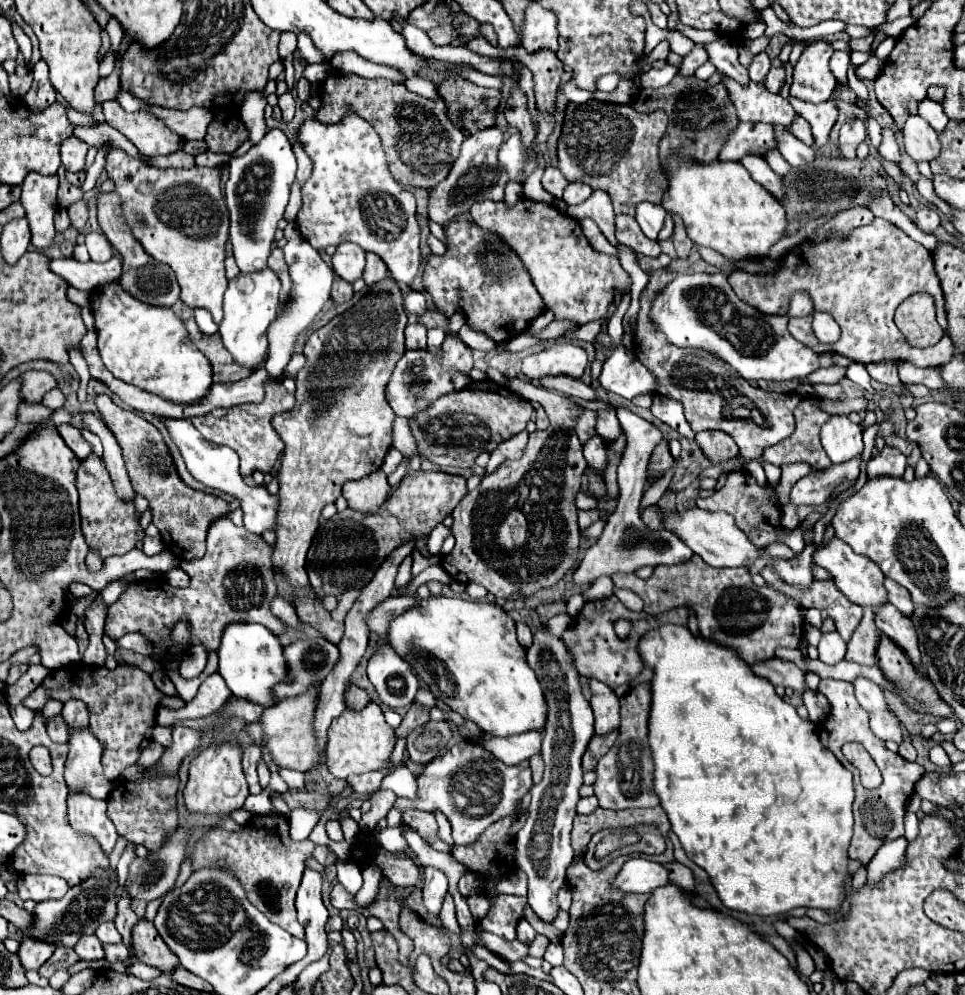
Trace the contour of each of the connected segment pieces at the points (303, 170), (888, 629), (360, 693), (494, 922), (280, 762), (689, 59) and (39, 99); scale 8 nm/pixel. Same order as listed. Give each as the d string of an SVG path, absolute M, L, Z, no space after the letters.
M296 133L296 141L294 141L294 153L298 157L298 175L296 175L296 181L302 187L304 181L308 181L308 177L312 173L312 163L314 161L310 161L310 155L302 149L302 141L298 139L298 133Z
M886 601L886 605L880 605L876 611L876 627L890 637L896 645L900 645L912 663L920 667L920 651L918 651L918 637L912 627L912 621L908 617L902 617L898 609L894 609L892 603Z
M350 685L348 693L346 693L346 705L352 709L362 709L366 703L370 703L370 697L364 689L358 689L356 685Z
M496 895L486 917L476 921L476 927L500 935L504 939L516 939L516 923L522 917L524 905L526 905L526 897Z
M310 689L308 693L298 695L294 699L284 699L272 707L264 709L260 721L246 725L244 731L252 737L252 741L258 747L264 747L270 751L270 757L278 767L296 769L296 771L306 773L324 761L324 755L316 747L316 739L314 739L314 731L312 731L316 693L318 693L318 689Z
M696 45L696 47L692 49L692 53L684 57L682 67L680 67L680 73L682 73L684 77L690 77L690 75L694 75L694 71L696 71L702 63L706 63L706 61L708 61L706 47L704 47L704 45Z
M40 59L32 67L32 75L34 75L34 83L32 83L32 89L26 93L24 101L30 107L30 111L38 113L38 111L50 107L56 101L56 89L48 81L48 65L46 65L46 61Z

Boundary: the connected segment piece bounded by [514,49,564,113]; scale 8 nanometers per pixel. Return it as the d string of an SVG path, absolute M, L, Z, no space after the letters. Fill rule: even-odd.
M540 49L540 53L518 53L514 57L518 57L534 75L534 97L538 109L552 113L560 77L564 73L564 65L558 55L554 51Z

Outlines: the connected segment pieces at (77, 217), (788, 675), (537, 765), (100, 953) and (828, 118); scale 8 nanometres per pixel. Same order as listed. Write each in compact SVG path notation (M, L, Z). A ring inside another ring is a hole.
M78 201L74 205L68 207L68 215L70 215L70 223L74 229L82 229L86 225L86 219L88 219L88 207L86 207L86 201Z
M778 657L758 663L752 667L752 671L760 677L766 677L768 681L772 681L774 685L782 685L782 687L790 687L794 691L808 691L806 681L804 681L804 671L798 669L794 663L790 661L782 661Z
M540 754L530 757L530 767L532 767L532 779L534 779L534 783L539 783L545 770L544 761Z
M96 935L80 937L78 943L74 945L74 951L78 953L78 957L82 961L98 961L98 959L104 959L104 949L102 949L102 943L98 941Z
M836 91L828 101L818 104L790 99L794 111L810 123L816 147L822 147L828 141L831 129L836 123L836 117L838 117L836 99L838 99Z

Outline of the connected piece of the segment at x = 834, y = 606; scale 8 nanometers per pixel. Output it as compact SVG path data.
M768 567L762 569L760 573L766 579L766 585L772 589L778 589L778 593L792 597L794 601L798 601L800 607L814 607L824 611L828 617L834 619L836 623L836 631L840 633L840 637L844 641L850 641L854 629L860 623L862 617L862 607L854 605L850 601L846 601L846 597L842 597L842 593L838 593L838 587L832 581L814 581L814 585L810 589L794 589L786 583L782 583L776 573Z

